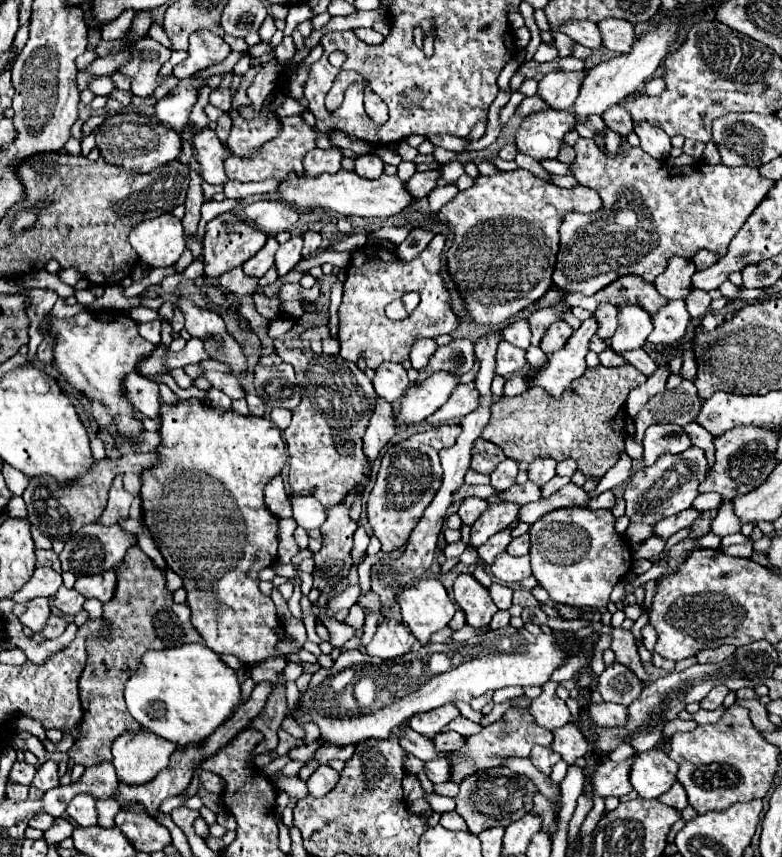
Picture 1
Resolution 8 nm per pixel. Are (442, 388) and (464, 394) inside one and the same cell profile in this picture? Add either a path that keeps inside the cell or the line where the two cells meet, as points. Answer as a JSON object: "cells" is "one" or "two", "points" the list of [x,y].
{"cells":"two","points":[[423,423],[427,417],[433,415],[435,411],[439,410],[439,407],[442,407],[450,399],[451,393],[460,383]]}

